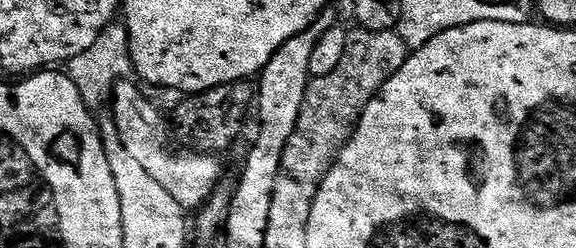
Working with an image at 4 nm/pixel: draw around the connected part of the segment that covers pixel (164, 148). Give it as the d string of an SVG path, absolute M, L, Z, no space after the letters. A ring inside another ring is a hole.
M121 79L112 89L111 104L113 103L113 114L111 114L111 120L117 127L118 137L125 147L125 151L129 151L131 158L137 159L137 163L141 163L141 167L146 173L156 183L161 183L161 187L165 187L165 191L169 191L169 195L173 195L173 199L177 199L177 203L183 206L184 210L198 211L202 209L203 204L215 194L216 189L220 188L221 181L219 181L219 176L223 173L222 167L219 166L220 158L209 153L198 153L192 149L176 147L173 144L168 120L166 123L160 111L145 97L138 87L141 88L132 80Z

